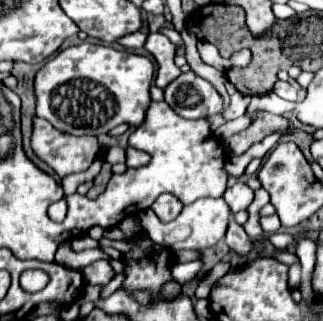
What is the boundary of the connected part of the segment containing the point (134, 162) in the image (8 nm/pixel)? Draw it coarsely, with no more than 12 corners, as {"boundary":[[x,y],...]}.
{"boundary":[[127,147],[127,167],[143,167],[149,155]]}

